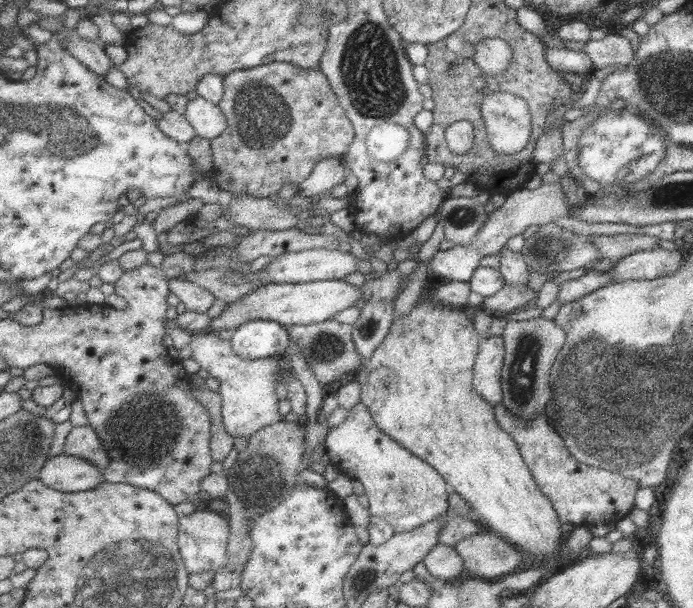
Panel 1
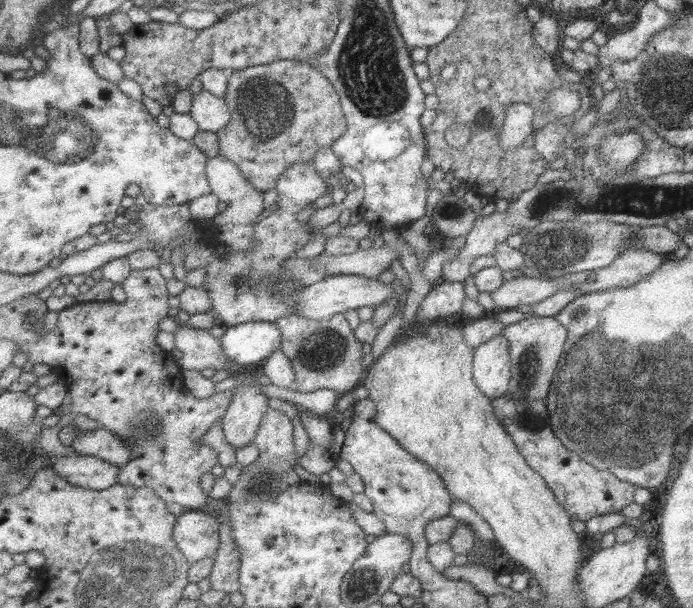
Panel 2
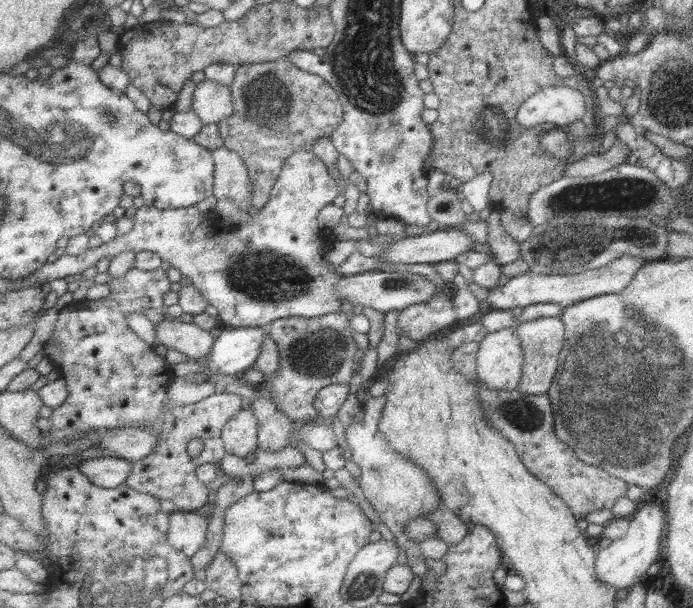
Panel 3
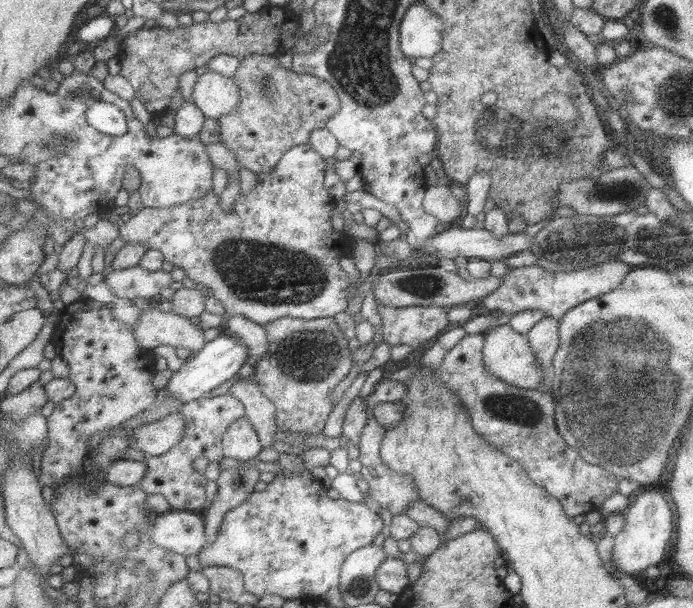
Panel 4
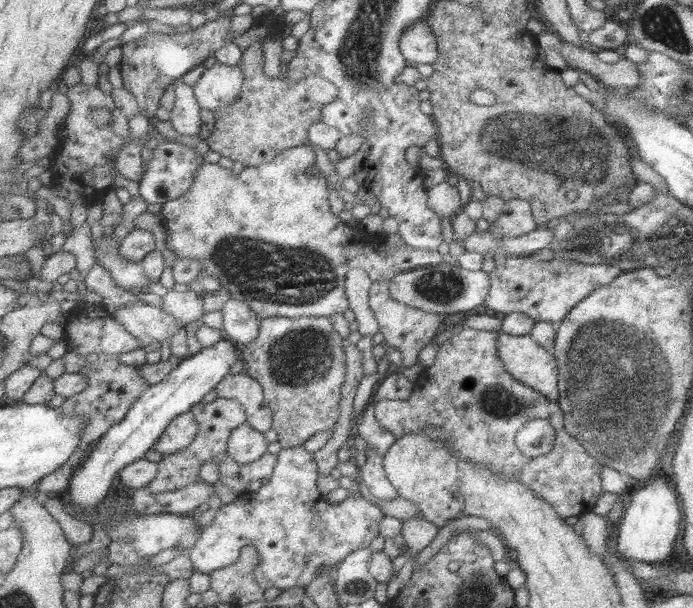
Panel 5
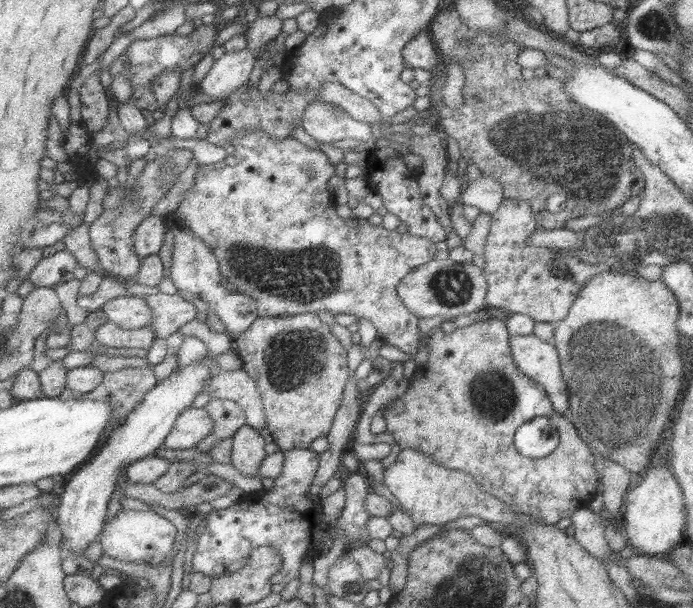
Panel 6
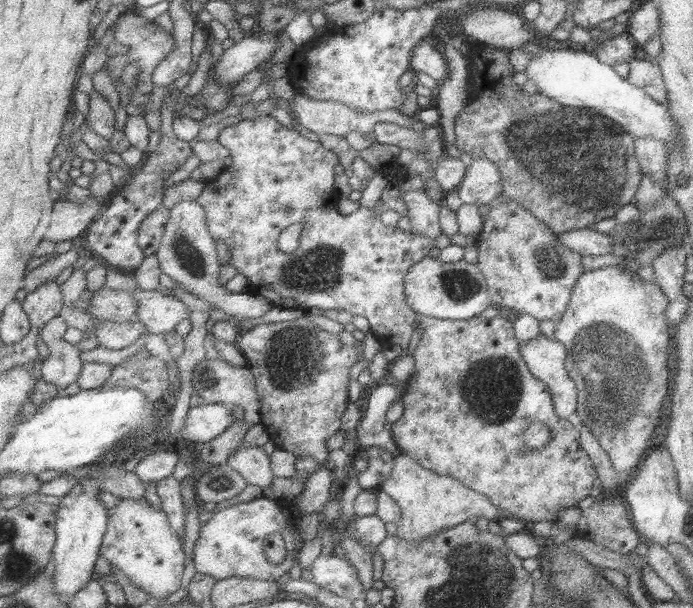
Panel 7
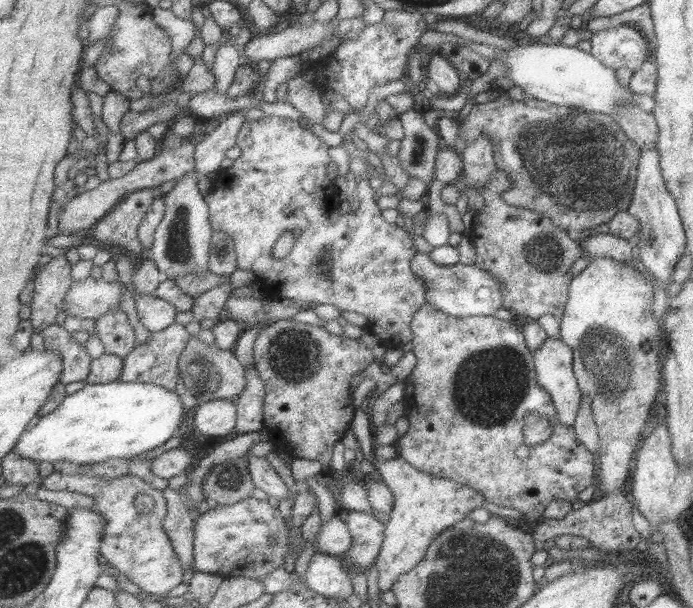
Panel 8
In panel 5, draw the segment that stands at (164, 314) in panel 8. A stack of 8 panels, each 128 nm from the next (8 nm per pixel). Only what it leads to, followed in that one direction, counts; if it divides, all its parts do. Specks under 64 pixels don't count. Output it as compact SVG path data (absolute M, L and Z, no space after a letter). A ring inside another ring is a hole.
M169 290L168 294L163 296L163 304L161 307L165 309L167 314L175 316L179 320L182 327L187 324L202 319L203 313L203 300L197 292L175 292Z

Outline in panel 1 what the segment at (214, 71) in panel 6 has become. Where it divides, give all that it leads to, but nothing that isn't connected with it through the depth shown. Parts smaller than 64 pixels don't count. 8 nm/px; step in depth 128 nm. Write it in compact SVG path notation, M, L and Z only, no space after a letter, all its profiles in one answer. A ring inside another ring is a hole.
M202 96L190 100L187 112L184 115L195 127L196 136L211 141L219 138L228 127L228 118L223 109Z

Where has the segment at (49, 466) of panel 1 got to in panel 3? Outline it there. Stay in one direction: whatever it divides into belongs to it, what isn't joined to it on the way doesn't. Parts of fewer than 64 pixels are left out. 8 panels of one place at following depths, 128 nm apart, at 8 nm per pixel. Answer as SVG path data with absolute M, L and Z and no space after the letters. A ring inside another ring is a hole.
M107 455L94 459L85 459L78 469L87 474L93 484L103 488L117 488L125 483L131 474L133 462L124 458Z

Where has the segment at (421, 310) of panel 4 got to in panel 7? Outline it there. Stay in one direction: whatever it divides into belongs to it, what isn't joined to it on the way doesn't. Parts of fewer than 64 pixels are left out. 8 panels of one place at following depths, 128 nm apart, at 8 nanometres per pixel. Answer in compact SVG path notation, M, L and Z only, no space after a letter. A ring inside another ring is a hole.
M263 115L257 120L242 119L235 124L225 126L218 136L218 141L230 148L232 164L226 167L216 177L206 181L206 187L203 194L196 201L205 207L206 219L209 232L214 236L214 239L224 242L231 249L231 265L238 269L238 272L244 275L248 280L248 290L254 291L258 295L269 299L275 307L294 308L308 310L310 308L320 308L323 310L342 310L355 316L363 316L369 323L369 329L375 338L380 342L381 348L391 346L389 336L397 336L401 340L405 340L405 349L409 344L409 336L413 332L413 320L415 320L415 312L408 307L408 302L405 301L404 292L404 277L408 275L408 269L419 263L427 257L428 252L434 246L434 240L426 236L421 236L417 233L412 233L410 230L402 231L397 227L385 226L381 223L376 211L376 207L367 209L360 206L355 211L348 215L343 215L337 210L337 201L341 197L335 190L333 182L335 182L335 166L339 166L340 158L336 152L325 148L321 141L309 140L305 136L299 134L299 128L287 128L285 125L279 124L271 115ZM293 224L304 224L301 237L301 244L297 252L285 254L279 250L279 238L281 233Z

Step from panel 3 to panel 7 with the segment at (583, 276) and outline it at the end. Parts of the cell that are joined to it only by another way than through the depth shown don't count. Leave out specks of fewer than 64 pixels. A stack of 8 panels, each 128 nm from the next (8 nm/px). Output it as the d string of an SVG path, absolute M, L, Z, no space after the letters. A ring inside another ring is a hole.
M500 195L488 205L489 213L487 213L487 218L482 220L482 227L475 245L477 250L475 268L485 278L491 305L505 306L520 314L529 314L538 322L541 320L559 321L567 308L575 281L584 272L581 256L563 246L556 239L556 233L551 232L537 217L514 200Z

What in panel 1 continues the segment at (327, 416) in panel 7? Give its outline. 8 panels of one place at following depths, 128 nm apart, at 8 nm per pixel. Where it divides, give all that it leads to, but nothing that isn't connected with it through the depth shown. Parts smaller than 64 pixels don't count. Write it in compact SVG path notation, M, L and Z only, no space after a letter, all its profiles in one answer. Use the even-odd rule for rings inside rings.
M329 320L319 324L290 325L287 328L292 342L302 348L302 353L307 357L309 366L316 372L324 389L331 382L337 386L359 372L362 358L354 340L353 325Z

